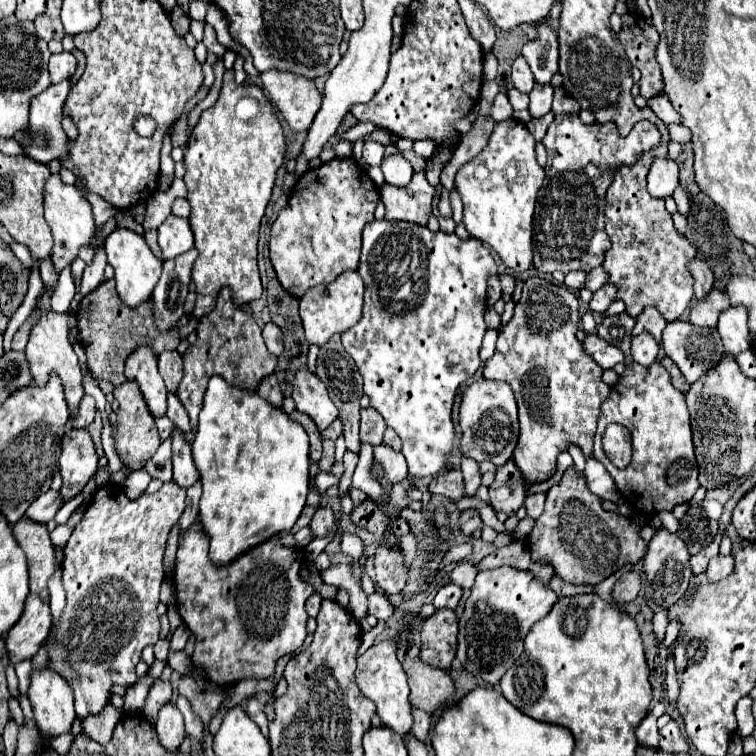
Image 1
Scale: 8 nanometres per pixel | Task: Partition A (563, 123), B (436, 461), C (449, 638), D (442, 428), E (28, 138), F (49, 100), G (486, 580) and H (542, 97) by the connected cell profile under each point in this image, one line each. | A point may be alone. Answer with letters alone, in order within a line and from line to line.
A
B D
C
E F
G
H

